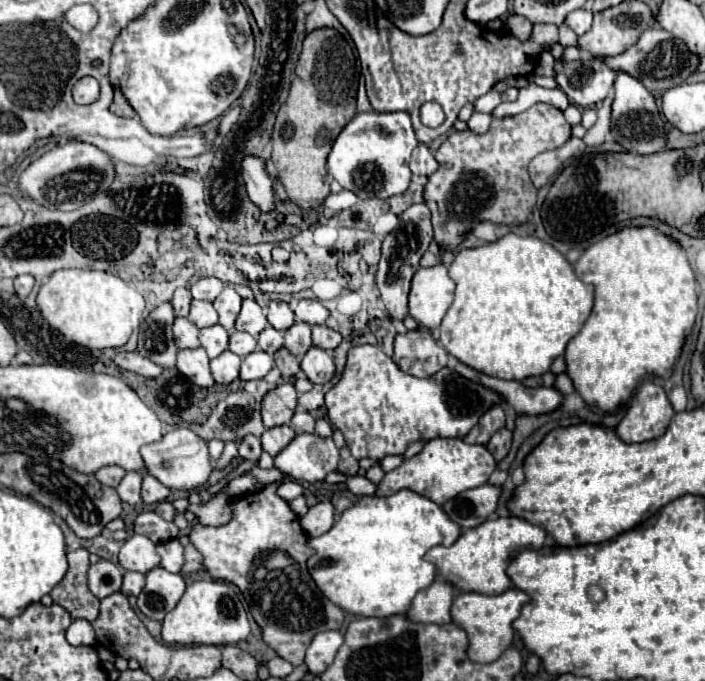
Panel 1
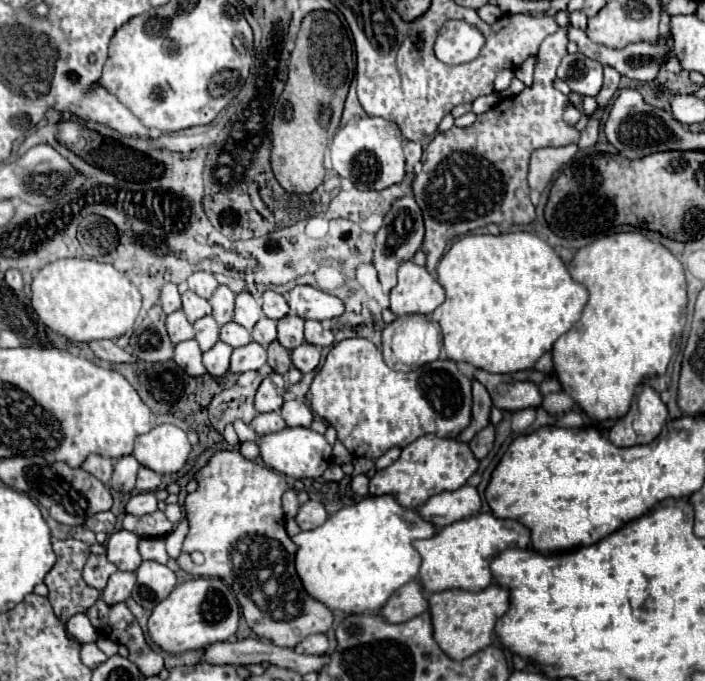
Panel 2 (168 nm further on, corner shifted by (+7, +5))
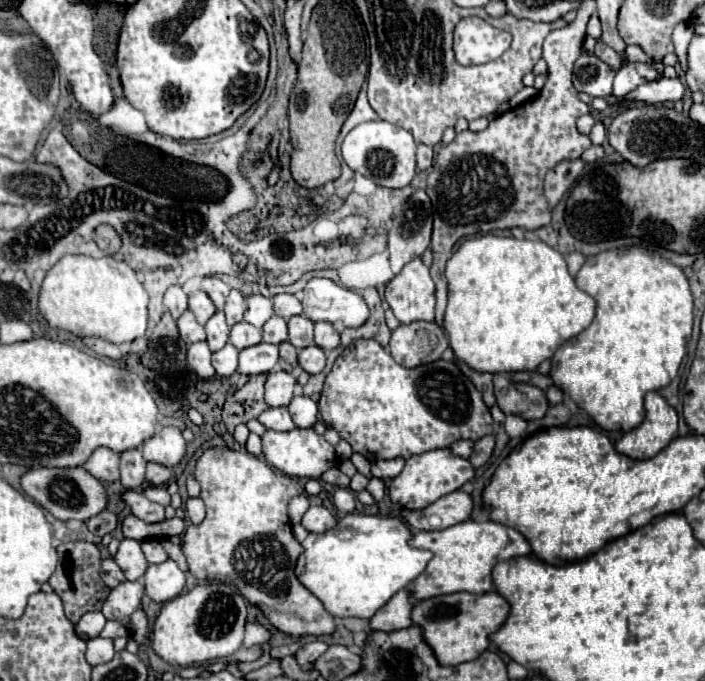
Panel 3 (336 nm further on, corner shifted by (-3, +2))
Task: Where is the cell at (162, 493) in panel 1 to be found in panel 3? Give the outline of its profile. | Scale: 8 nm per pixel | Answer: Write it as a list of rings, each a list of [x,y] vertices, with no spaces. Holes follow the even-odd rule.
[[[150,462],[146,468],[146,480],[152,486],[164,486],[170,480],[170,468],[156,464],[156,462]]]

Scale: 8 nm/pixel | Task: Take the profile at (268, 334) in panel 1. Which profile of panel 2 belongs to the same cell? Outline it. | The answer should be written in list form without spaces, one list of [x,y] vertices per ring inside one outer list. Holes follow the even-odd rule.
[[[262,317],[252,329],[252,339],[262,347],[268,347],[276,339],[276,321]]]

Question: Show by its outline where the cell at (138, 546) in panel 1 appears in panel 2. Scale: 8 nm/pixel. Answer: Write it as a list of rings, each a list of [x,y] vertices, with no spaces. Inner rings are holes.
[[[116,531],[108,539],[108,561],[122,571],[136,571],[142,563],[138,551],[138,535],[132,531]]]

